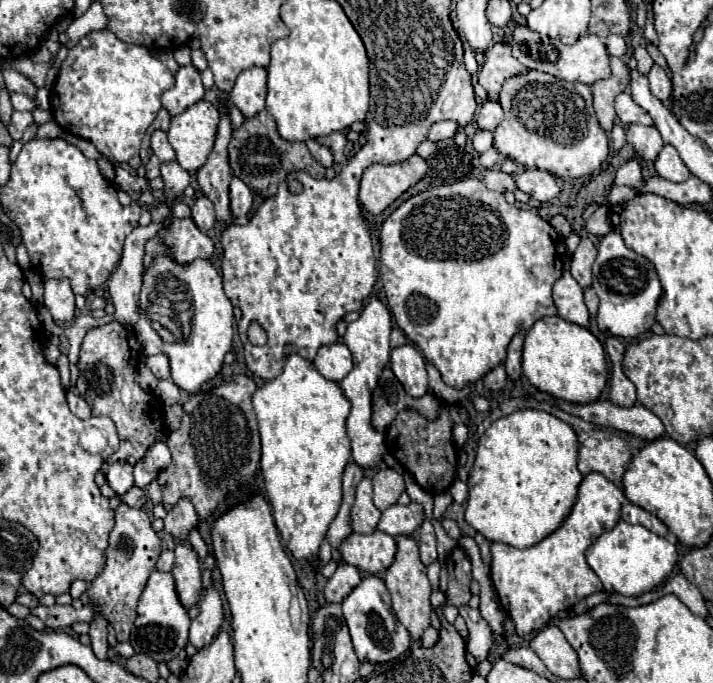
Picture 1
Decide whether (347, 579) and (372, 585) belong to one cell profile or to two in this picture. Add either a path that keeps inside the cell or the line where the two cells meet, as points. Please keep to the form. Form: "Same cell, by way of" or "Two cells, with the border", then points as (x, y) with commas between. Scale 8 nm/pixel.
Two cells, with the border (341, 604), (343, 603), (343, 600), (362, 582), (363, 575)

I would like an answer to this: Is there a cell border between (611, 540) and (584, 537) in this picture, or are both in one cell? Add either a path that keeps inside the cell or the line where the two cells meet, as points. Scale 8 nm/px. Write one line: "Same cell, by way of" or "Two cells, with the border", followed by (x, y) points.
Two cells, with the border (604, 591), (602, 581), (600, 581), (598, 575), (588, 565), (585, 554), (590, 545), (595, 543), (602, 533), (613, 529), (621, 520)

